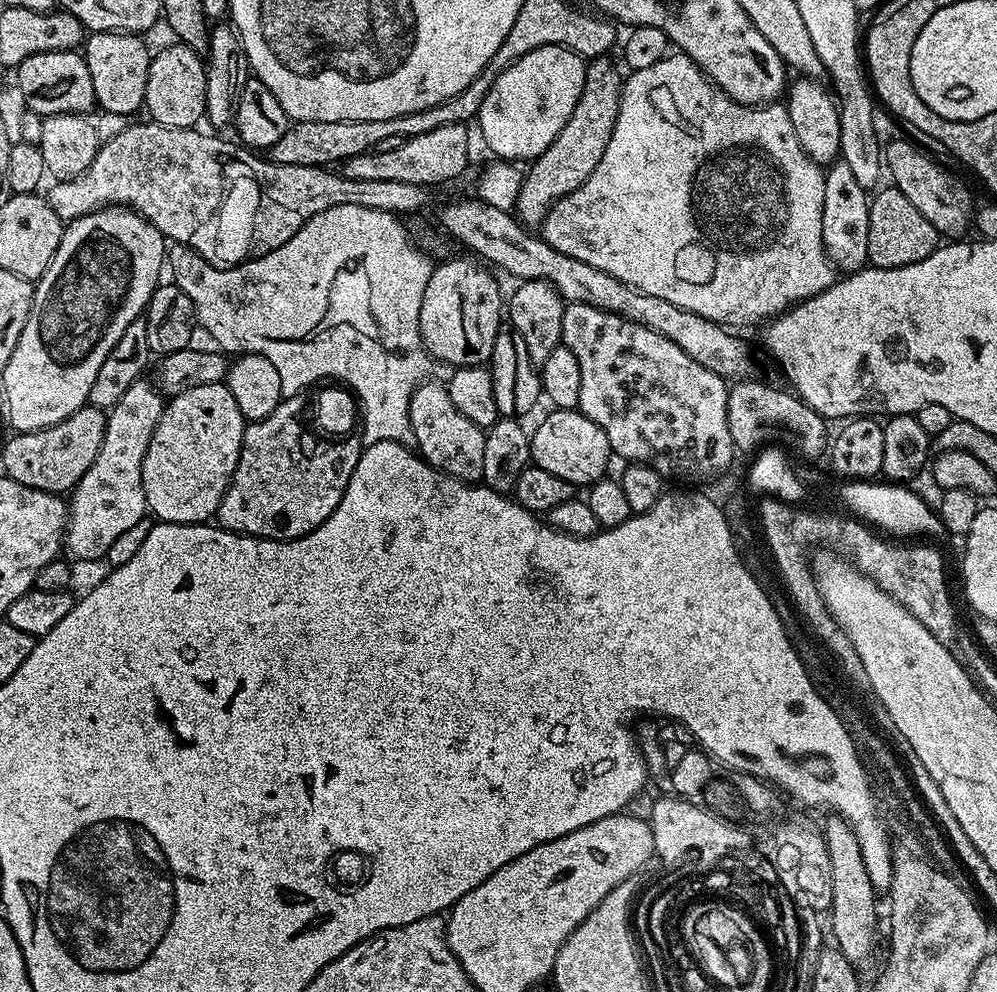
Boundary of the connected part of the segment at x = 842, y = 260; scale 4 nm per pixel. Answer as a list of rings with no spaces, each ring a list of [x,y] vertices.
[[[837,158],[827,165],[822,194],[822,242],[832,267],[841,273],[859,272],[868,264],[869,203],[869,193],[862,186],[858,186],[858,178],[854,178],[854,173],[844,160]]]

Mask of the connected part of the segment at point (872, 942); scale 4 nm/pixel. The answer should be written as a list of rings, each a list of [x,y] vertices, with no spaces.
[[[837,816],[830,819],[822,828],[825,848],[830,860],[830,877],[833,879],[833,900],[830,916],[832,916],[832,936],[835,947],[839,948],[853,966],[859,966],[863,960],[872,956],[876,948],[876,896],[878,890],[870,882],[870,874],[866,874],[866,866],[862,862],[862,852],[856,841],[856,835],[843,819]]]

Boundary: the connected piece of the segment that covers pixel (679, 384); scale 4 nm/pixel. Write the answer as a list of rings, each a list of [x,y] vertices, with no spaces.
[[[568,304],[565,307],[562,314],[562,342],[574,354],[574,358],[578,358],[578,367],[582,373],[582,388],[578,393],[580,399],[578,410],[583,416],[590,418],[590,422],[594,422],[594,426],[602,426],[602,434],[606,434],[613,453],[617,457],[621,456],[624,462],[633,464],[649,464],[660,477],[677,476],[678,479],[685,480],[688,483],[685,485],[688,486],[700,486],[703,480],[712,480],[715,476],[722,475],[731,466],[734,449],[730,438],[730,426],[726,426],[729,385],[726,383],[725,377],[706,370],[706,366],[698,366],[698,362],[694,362],[694,358],[690,358],[690,354],[686,354],[686,350],[674,346],[674,342],[670,342],[670,338],[662,338],[662,334],[658,334],[638,322],[630,322],[625,316],[607,312],[602,308],[595,308],[590,304]]]

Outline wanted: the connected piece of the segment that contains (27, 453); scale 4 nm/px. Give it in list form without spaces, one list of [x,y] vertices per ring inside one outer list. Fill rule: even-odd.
[[[85,406],[49,428],[9,435],[9,440],[4,444],[3,475],[34,490],[71,493],[82,474],[90,470],[94,458],[98,458],[107,422],[108,417],[101,409]]]

